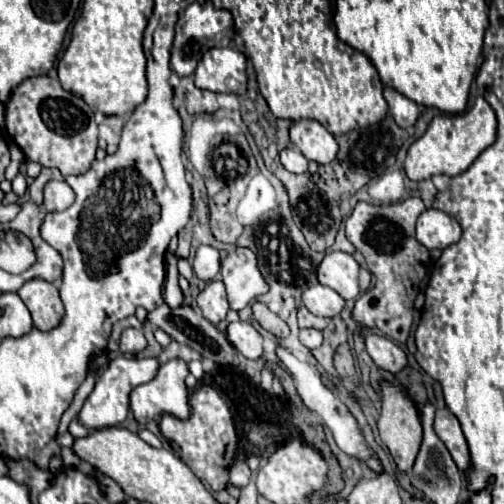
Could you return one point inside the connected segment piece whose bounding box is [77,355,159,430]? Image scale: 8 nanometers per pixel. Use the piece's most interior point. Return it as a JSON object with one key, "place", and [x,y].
{"place":[108,405]}

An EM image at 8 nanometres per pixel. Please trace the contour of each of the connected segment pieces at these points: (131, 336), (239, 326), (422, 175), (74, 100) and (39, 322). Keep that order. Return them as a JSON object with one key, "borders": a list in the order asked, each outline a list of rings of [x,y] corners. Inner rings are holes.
{"borders":[[[[127,328],[127,330],[121,334],[121,352],[123,352],[123,354],[141,352],[141,350],[145,350],[145,346],[147,346],[147,340],[145,340],[145,336],[143,336],[141,330]]],[[[229,322],[225,334],[227,334],[229,344],[239,354],[243,354],[245,358],[249,358],[249,360],[259,360],[261,358],[261,354],[263,354],[263,338],[251,324]]],[[[479,96],[473,108],[469,108],[463,114],[463,118],[457,118],[457,116],[433,118],[427,132],[409,146],[405,172],[411,180],[427,180],[435,174],[457,176],[465,172],[475,162],[475,158],[495,142],[495,138],[497,138],[497,116],[489,106],[489,102],[483,96]]],[[[33,76],[21,82],[5,108],[5,126],[11,140],[21,148],[25,158],[43,168],[59,168],[65,176],[85,174],[95,160],[97,124],[93,110],[83,98],[65,92],[59,80],[51,76]]],[[[29,280],[19,290],[21,300],[31,312],[33,326],[41,332],[53,330],[63,318],[63,302],[55,284],[45,280]]]]}

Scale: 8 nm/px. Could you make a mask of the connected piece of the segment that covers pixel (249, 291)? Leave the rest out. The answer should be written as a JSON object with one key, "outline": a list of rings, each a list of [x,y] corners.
{"outline":[[[235,248],[221,262],[221,280],[227,290],[231,310],[243,310],[259,294],[267,292],[267,284],[257,270],[257,258],[249,248]]]}

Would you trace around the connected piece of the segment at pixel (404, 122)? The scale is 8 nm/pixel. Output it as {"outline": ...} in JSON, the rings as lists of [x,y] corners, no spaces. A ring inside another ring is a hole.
{"outline":[[[385,88],[385,100],[389,102],[391,116],[395,118],[395,122],[401,128],[409,128],[409,126],[413,126],[417,122],[417,118],[419,118],[419,106],[413,100],[405,98],[403,94],[399,94],[393,88]]]}

